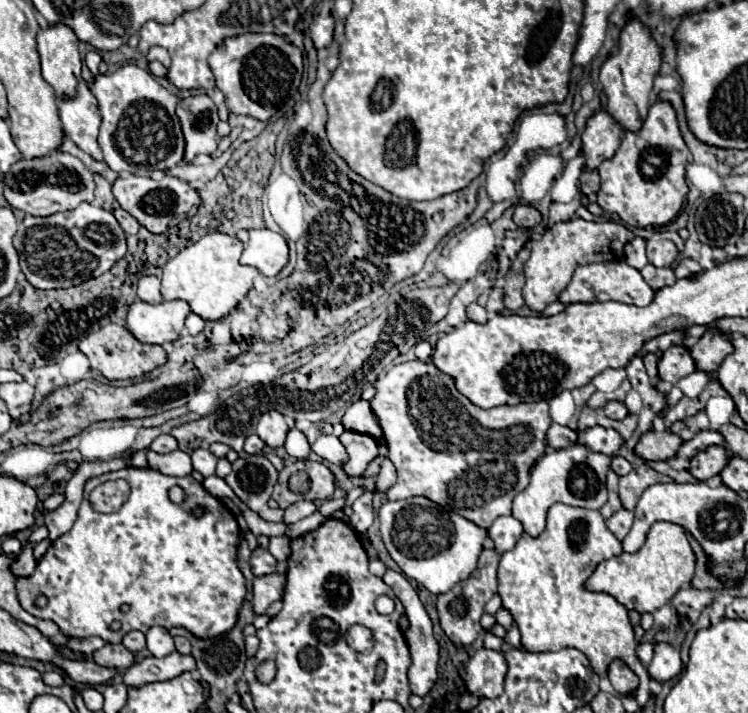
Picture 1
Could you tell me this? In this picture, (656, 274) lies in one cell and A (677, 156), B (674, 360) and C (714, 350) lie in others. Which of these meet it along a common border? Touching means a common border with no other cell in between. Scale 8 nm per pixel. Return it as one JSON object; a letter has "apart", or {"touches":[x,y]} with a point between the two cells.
{"A":"apart","B":"apart","C":"apart"}

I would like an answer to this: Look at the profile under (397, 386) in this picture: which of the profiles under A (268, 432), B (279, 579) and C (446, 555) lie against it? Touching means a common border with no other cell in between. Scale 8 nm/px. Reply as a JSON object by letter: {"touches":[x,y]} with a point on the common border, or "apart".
{"A":"apart","B":"apart","C":{"touches":[444,507]}}

